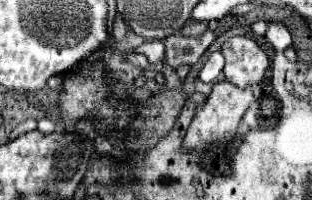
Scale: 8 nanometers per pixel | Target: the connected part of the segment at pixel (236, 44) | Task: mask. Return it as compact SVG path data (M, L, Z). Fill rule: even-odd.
M247 36L229 38L223 44L221 54L225 56L225 78L239 88L259 84L269 66L267 54L257 46L255 40Z

